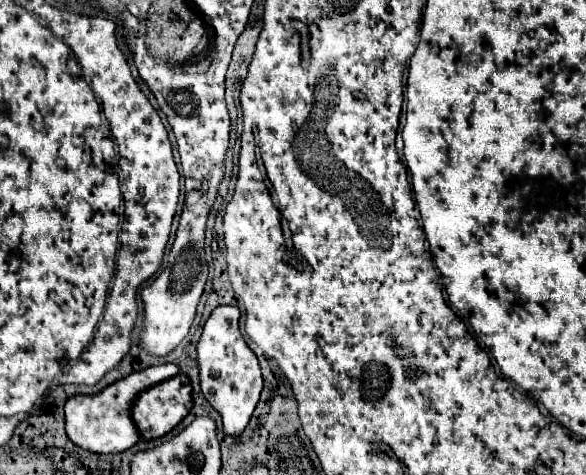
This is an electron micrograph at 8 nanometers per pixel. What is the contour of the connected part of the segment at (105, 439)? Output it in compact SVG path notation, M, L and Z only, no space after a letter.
M164 363L164 365L148 367L144 371L136 371L128 377L108 385L104 391L100 391L96 395L72 395L64 405L68 439L72 443L76 443L78 447L88 449L92 453L120 453L120 451L130 449L138 441L138 429L130 417L130 409L132 409L136 395L174 375L178 375L178 365Z

